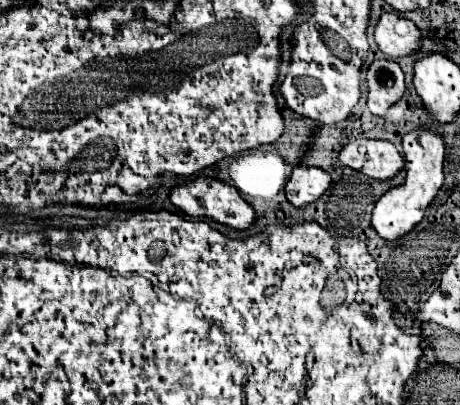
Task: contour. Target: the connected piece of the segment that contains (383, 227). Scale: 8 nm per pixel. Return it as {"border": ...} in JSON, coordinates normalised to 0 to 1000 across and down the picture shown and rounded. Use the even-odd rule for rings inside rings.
{"border":[[[943,316],[917,321],[904,331],[904,321],[883,326],[874,341],[878,360],[878,415],[883,415],[883,444],[857,464],[848,464],[813,509],[809,523],[809,558],[835,593],[861,593],[891,573],[917,538],[943,484],[965,454],[965,336],[952,331]]]}

